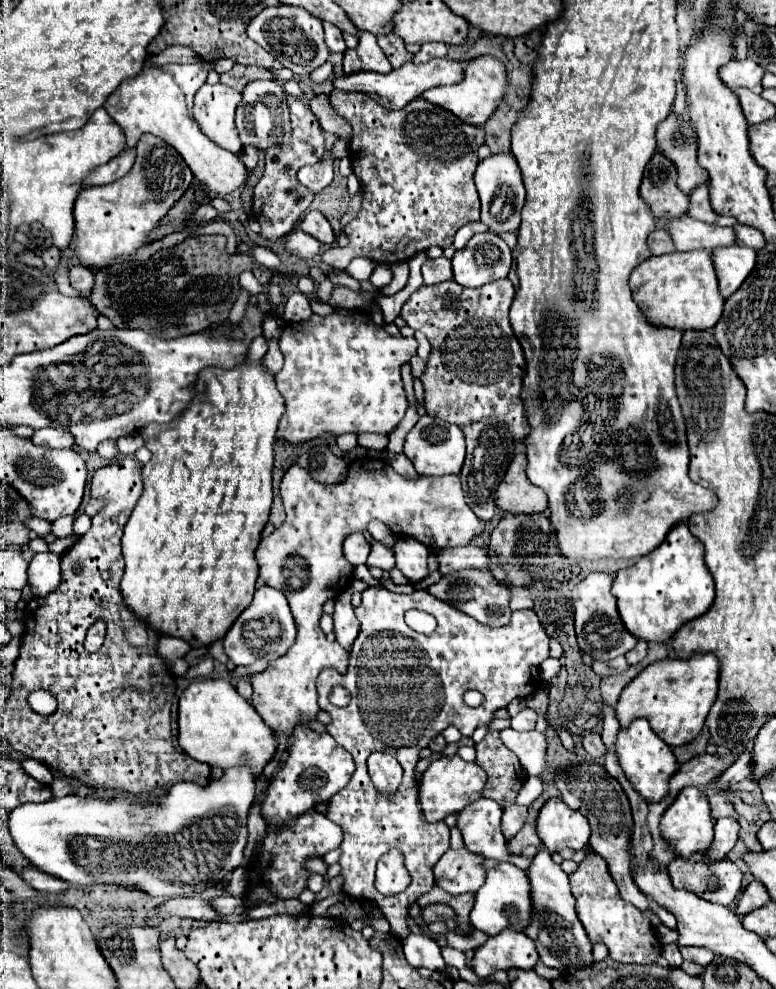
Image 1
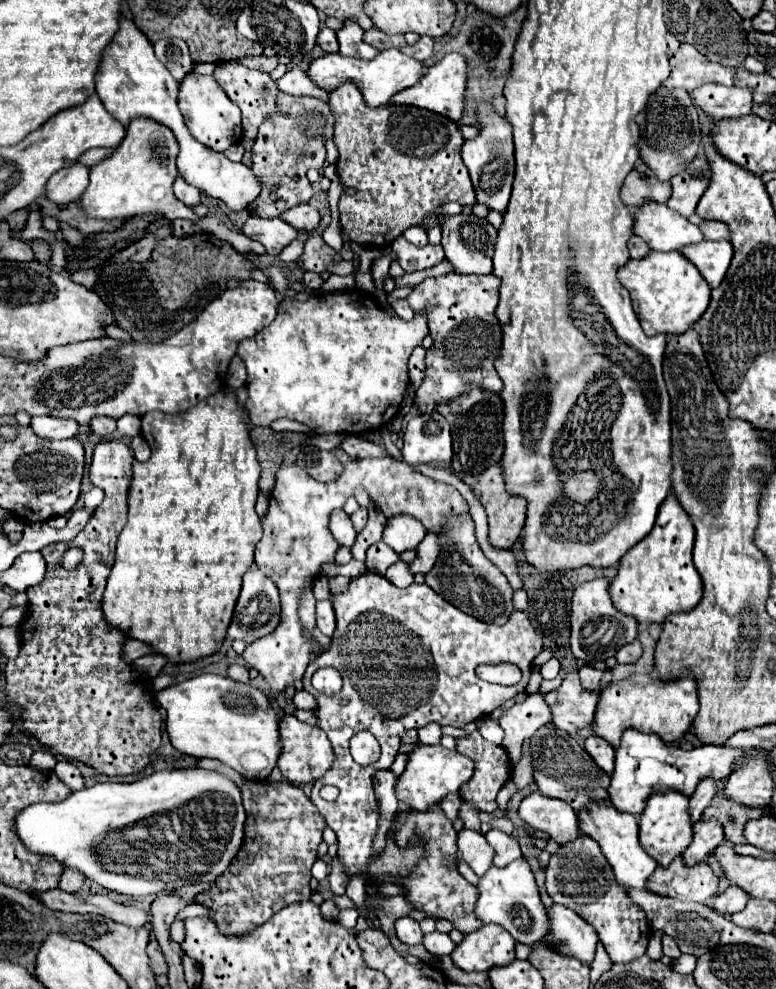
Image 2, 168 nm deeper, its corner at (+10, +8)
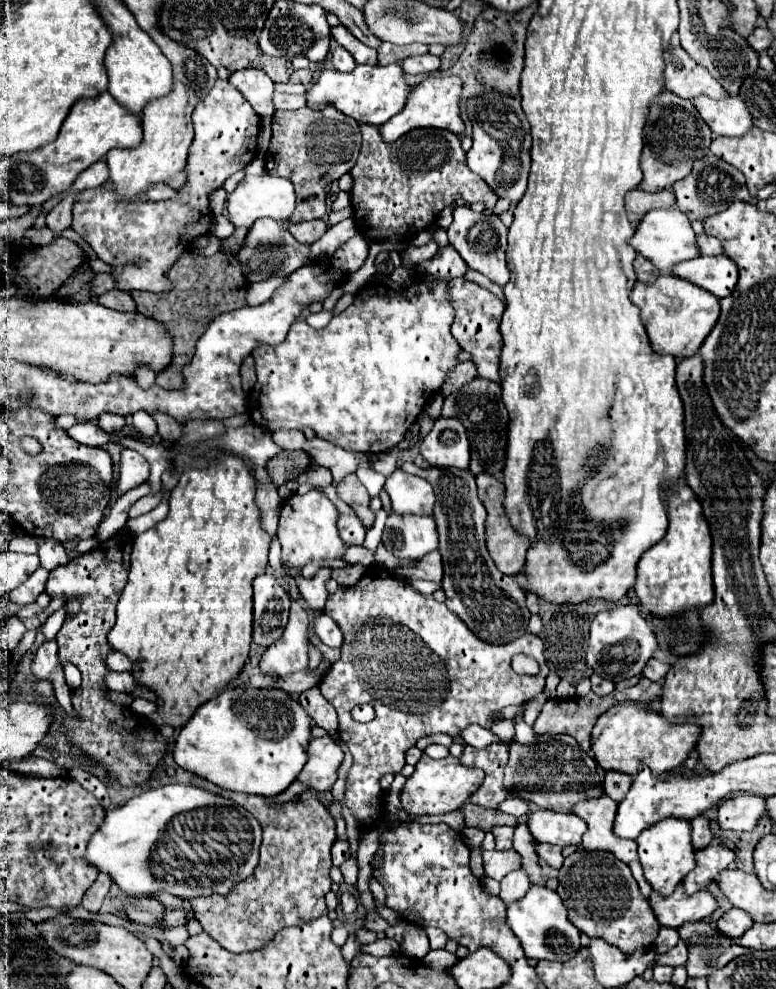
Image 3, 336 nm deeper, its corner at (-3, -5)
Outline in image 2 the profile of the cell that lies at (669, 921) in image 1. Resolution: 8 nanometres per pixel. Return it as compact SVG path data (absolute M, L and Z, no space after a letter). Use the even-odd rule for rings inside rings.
M655 931L655 934L649 940L649 946L647 946L647 952L645 954L651 960L661 960L661 956L663 956L663 952L661 952L661 936L664 936L663 932Z

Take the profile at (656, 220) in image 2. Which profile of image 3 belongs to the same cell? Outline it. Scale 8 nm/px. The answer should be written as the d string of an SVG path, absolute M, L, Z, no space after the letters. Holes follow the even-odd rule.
M676 207L654 209L654 211L646 213L646 217L636 227L636 233L634 233L630 245L640 255L650 259L658 267L660 273L670 273L674 265L678 265L678 263L682 263L686 259L694 259L694 257L700 255L698 245L696 245L696 233L690 227L690 219L682 211L678 211Z

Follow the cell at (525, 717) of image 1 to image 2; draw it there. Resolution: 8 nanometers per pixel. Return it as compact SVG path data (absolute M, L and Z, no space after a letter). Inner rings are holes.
M560 676L553 680L543 680L540 687L542 692L527 696L525 702L515 704L513 708L509 708L507 712L501 714L499 724L505 730L503 748L511 756L509 760L511 760L513 766L521 760L523 740L531 738L537 728L541 728L543 724L549 724L551 722L551 712L549 712L546 702L543 702L543 696L547 692L557 689L562 682L563 678Z

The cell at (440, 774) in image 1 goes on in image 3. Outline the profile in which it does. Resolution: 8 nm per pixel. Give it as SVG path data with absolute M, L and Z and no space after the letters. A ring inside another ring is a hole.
M422 755L422 759L416 763L416 771L408 777L400 801L402 809L410 815L440 815L460 809L470 795L482 785L484 771L476 767L466 767L452 755L444 759L430 759L428 755Z

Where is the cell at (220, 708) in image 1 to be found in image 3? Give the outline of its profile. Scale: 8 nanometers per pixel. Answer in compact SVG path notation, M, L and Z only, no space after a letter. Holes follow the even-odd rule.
M234 687L216 695L214 699L200 705L188 723L182 727L176 745L174 761L196 773L222 789L246 791L264 797L276 797L282 793L306 765L306 745L310 741L312 719L300 707L296 697L286 697L280 689L252 689L252 687Z

